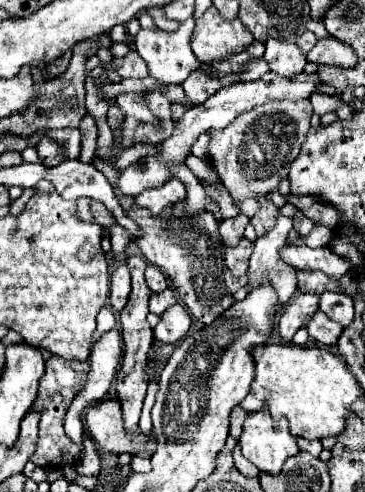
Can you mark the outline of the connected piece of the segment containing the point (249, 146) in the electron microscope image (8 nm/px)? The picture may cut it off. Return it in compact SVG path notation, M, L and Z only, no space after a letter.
M268 102L242 112L242 116L238 116L226 128L208 132L208 162L218 172L220 182L236 202L264 196L278 188L280 180L288 176L290 164L300 152L312 114L314 110L308 102L304 102L304 108L272 108L272 102Z

